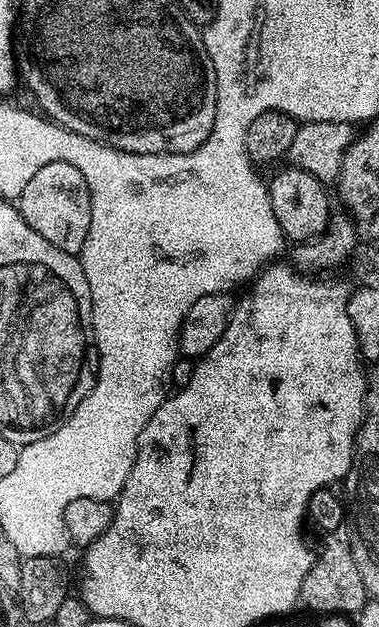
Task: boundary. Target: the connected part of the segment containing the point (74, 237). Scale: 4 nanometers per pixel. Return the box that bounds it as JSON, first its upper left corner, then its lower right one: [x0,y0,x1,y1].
[17,163,91,255]

